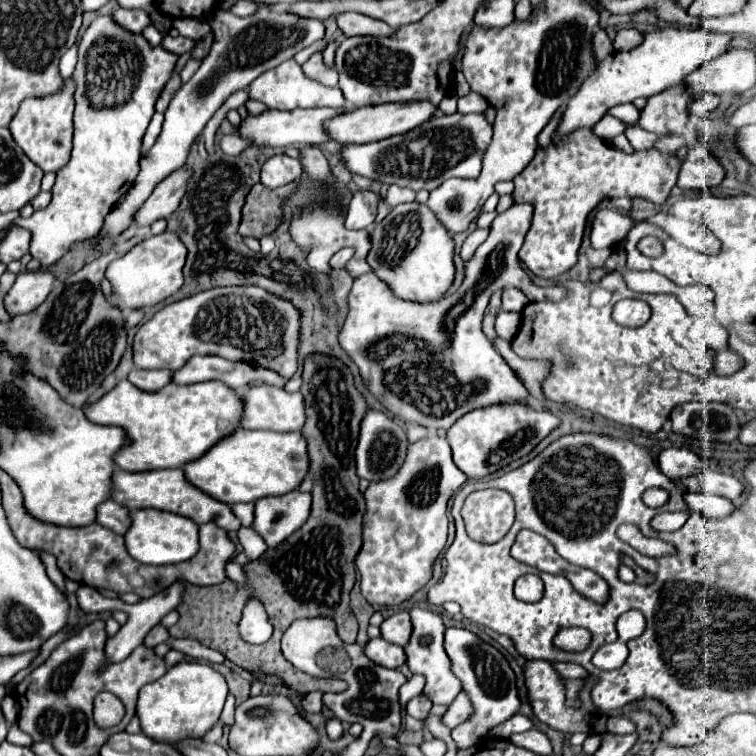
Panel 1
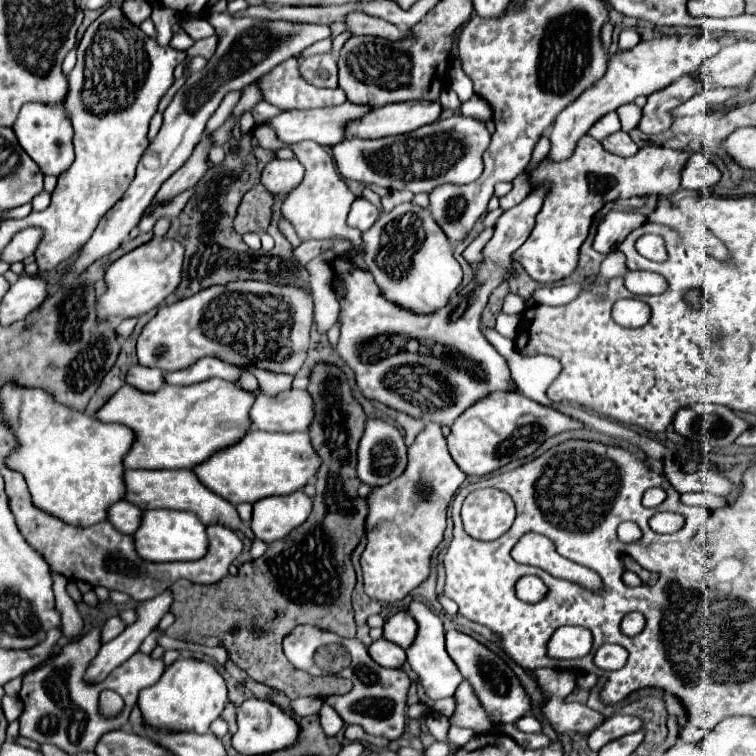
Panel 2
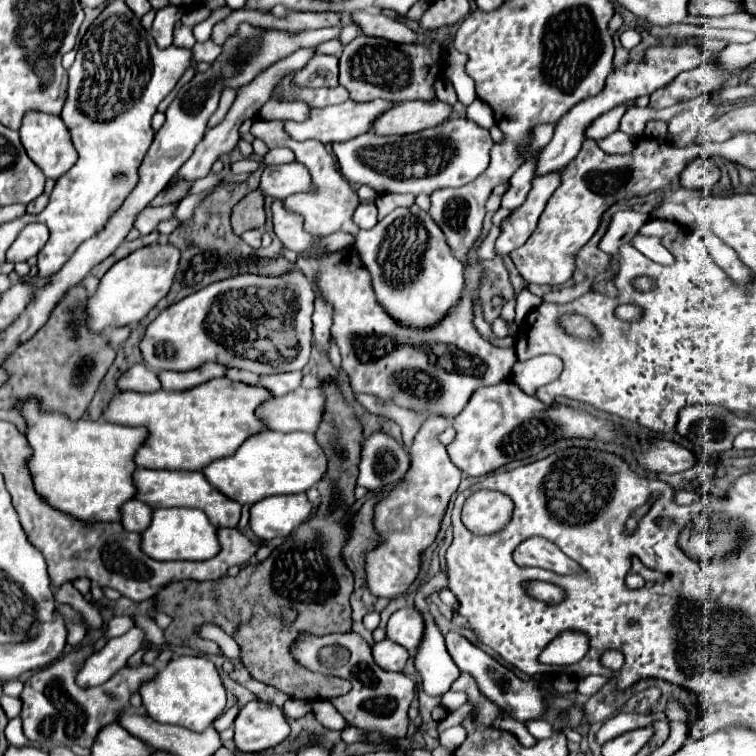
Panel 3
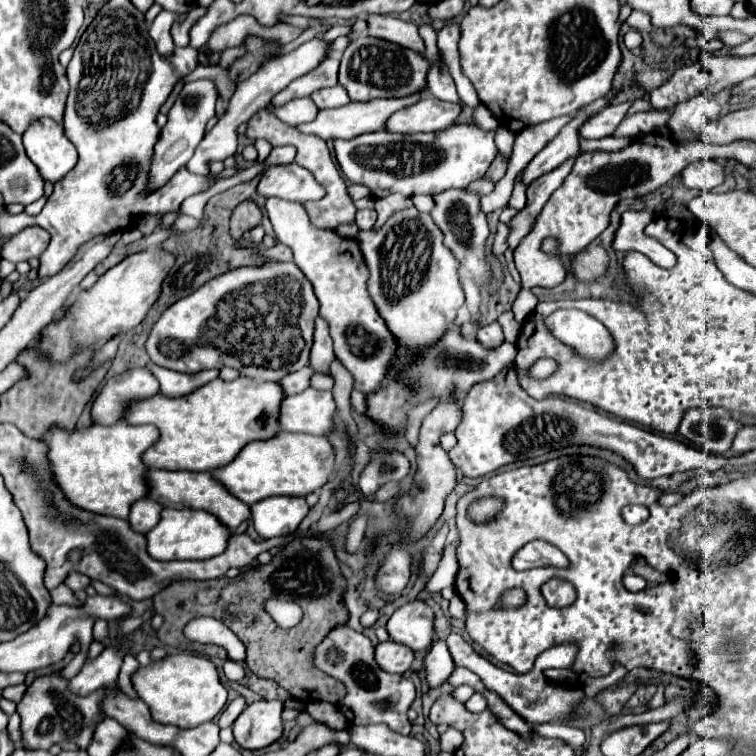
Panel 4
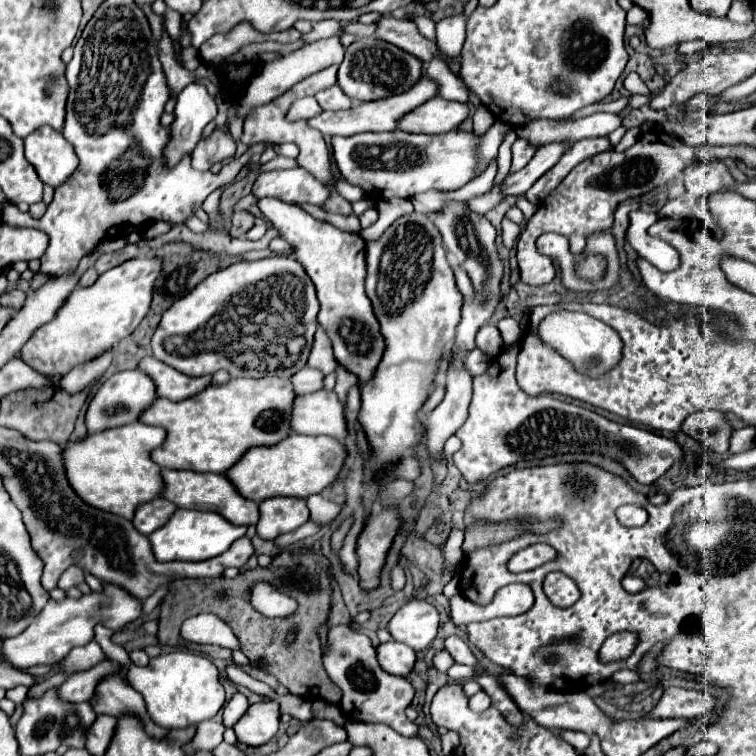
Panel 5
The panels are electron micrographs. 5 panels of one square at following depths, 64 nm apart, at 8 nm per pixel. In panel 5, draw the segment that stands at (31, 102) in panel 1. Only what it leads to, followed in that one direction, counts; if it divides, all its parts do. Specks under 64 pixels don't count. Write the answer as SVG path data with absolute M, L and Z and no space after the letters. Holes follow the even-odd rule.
M36 128L36 132L24 138L24 148L26 158L36 168L40 180L52 188L60 186L78 166L72 144L54 128Z

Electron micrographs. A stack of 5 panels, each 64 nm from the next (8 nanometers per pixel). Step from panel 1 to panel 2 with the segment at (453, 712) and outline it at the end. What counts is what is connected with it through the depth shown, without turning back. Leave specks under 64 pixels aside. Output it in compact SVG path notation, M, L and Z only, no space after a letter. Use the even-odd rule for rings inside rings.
M462 682L454 694L456 698L456 710L454 714L448 718L452 726L464 726L464 728L474 728L480 734L490 734L490 732L498 732L498 726L492 724L482 706L478 704L476 694L472 692L468 682Z

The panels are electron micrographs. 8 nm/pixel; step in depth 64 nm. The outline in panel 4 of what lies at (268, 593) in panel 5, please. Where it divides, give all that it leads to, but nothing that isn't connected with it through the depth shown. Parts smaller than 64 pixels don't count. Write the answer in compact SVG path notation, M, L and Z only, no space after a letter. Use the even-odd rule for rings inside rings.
M268 600L266 604L268 614L282 626L282 628L290 628L300 620L300 608L294 602L282 602L282 600Z

